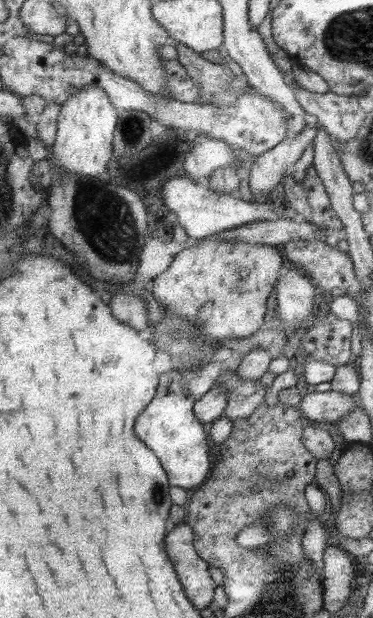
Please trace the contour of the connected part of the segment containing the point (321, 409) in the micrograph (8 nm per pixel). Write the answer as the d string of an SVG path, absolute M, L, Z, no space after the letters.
M310 389L301 398L298 408L304 418L316 425L331 426L347 412L351 412L357 404L355 394L348 395L335 391L317 392Z

